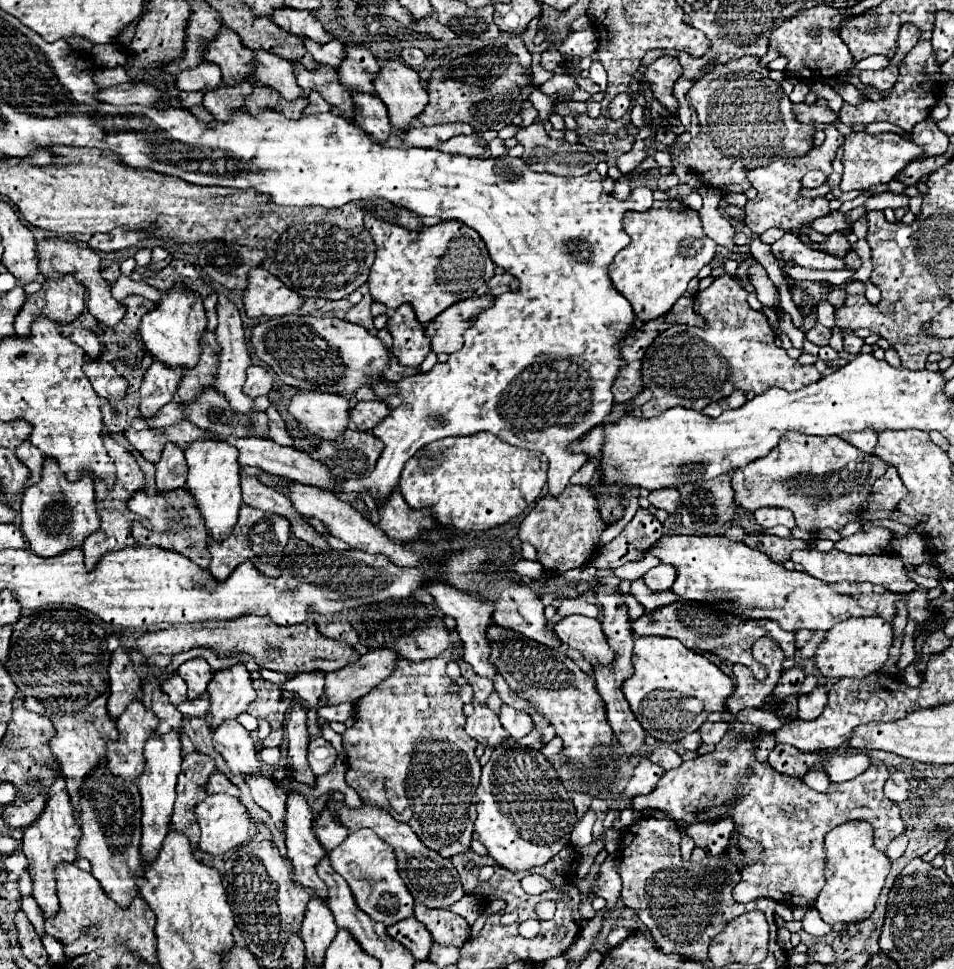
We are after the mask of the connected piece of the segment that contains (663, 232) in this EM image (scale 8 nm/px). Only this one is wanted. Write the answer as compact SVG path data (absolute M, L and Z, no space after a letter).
M679 200L653 202L649 212L627 212L623 224L625 232L631 236L631 244L615 256L615 262L609 266L609 276L613 286L631 302L635 316L643 322L649 322L669 312L669 306L673 306L687 292L689 280L695 278L699 270L717 256L717 244L703 234L699 212L687 208Z

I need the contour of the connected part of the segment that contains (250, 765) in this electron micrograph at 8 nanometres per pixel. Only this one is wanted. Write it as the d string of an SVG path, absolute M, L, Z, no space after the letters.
M227 720L213 732L215 750L225 758L229 770L237 776L261 774L261 762L257 760L257 746L249 732L237 722Z

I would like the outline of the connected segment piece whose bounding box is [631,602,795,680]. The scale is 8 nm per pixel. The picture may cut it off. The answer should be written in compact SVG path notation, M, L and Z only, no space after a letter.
M675 602L671 606L659 608L649 616L641 616L639 620L631 622L635 636L665 636L665 638L677 638L687 648L697 652L711 652L717 654L721 660L729 660L731 664L743 664L747 666L757 680L765 680L767 670L763 664L759 664L751 656L751 646L761 636L769 636L775 640L775 644L783 650L785 658L791 658L795 654L795 634L785 632L779 628L773 620L737 620L731 614L717 614L705 604L693 604L693 602Z

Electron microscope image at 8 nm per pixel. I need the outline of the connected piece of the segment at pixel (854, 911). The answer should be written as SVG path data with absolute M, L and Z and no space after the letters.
M847 822L833 828L825 838L825 850L827 850L827 866L825 866L827 882L815 902L815 908L819 910L821 918L827 924L837 924L837 922L849 924L869 918L875 910L875 902L877 896L881 894L885 878L891 870L891 862L885 856L885 852L877 850L873 844L871 824Z

